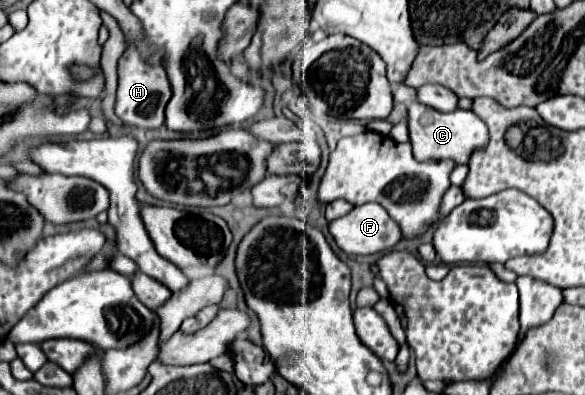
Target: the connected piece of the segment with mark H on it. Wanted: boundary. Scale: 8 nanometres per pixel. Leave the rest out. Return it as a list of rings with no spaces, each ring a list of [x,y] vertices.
[[[128,47],[118,61],[118,93],[116,93],[116,115],[134,127],[158,129],[164,123],[164,107],[170,101],[172,91],[166,71],[160,65],[144,61],[138,49]]]

